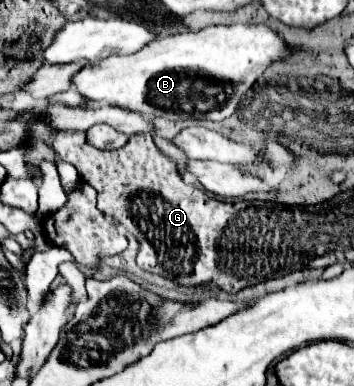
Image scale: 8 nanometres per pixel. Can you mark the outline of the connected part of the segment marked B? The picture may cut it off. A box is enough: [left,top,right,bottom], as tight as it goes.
[74,23,300,121]

